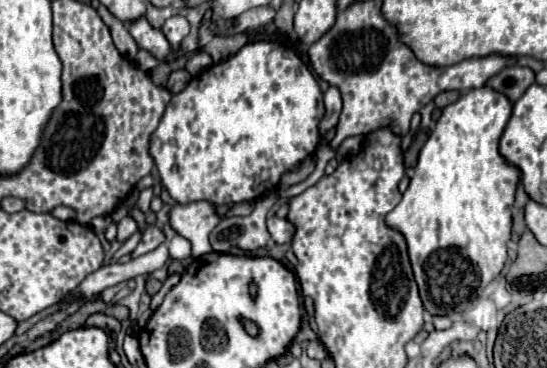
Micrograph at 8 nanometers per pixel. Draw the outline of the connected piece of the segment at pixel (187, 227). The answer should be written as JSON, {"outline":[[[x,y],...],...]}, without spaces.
{"outline":[[[197,201],[189,205],[175,205],[169,211],[169,223],[181,237],[189,239],[193,245],[193,257],[201,257],[211,251],[209,233],[219,223],[211,203]]]}

